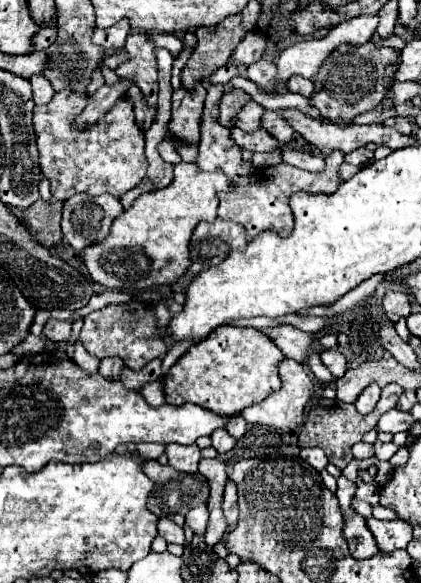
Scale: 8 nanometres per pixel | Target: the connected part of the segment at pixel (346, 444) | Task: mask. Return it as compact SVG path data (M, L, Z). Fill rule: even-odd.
M394 382L388 384L386 388L382 388L382 396L380 396L378 406L370 414L366 414L366 416L360 416L354 404L346 404L346 402L340 402L340 400L324 400L324 398L318 400L310 408L310 412L306 416L306 424L302 426L302 432L298 436L298 446L300 448L304 448L304 446L322 446L322 450L326 452L328 460L334 466L338 466L340 470L346 468L346 464L352 460L350 448L356 442L360 442L366 432L370 432L372 428L376 428L380 416L396 406L400 394L402 394L402 388L398 384L394 384Z

